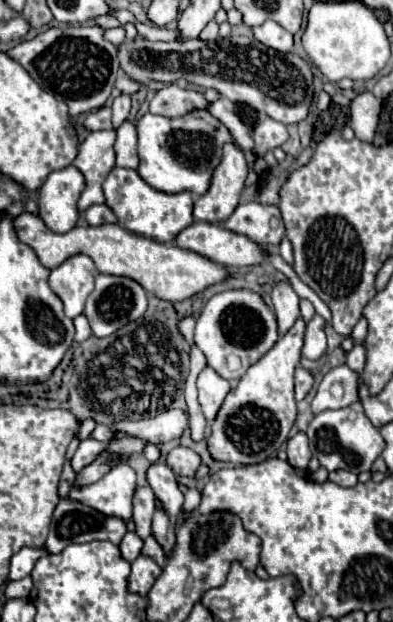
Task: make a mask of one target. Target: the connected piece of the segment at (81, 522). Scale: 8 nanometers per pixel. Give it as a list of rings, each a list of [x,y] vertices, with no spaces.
[[[65,497],[65,499],[59,501],[59,505],[57,505],[57,509],[53,513],[53,523],[51,523],[51,529],[49,529],[45,549],[47,549],[47,553],[61,553],[71,543],[87,543],[87,541],[95,541],[95,539],[111,541],[111,543],[119,545],[125,533],[127,533],[127,525],[125,525],[123,519],[101,515],[99,511],[95,511],[95,509],[91,509],[87,505]]]

